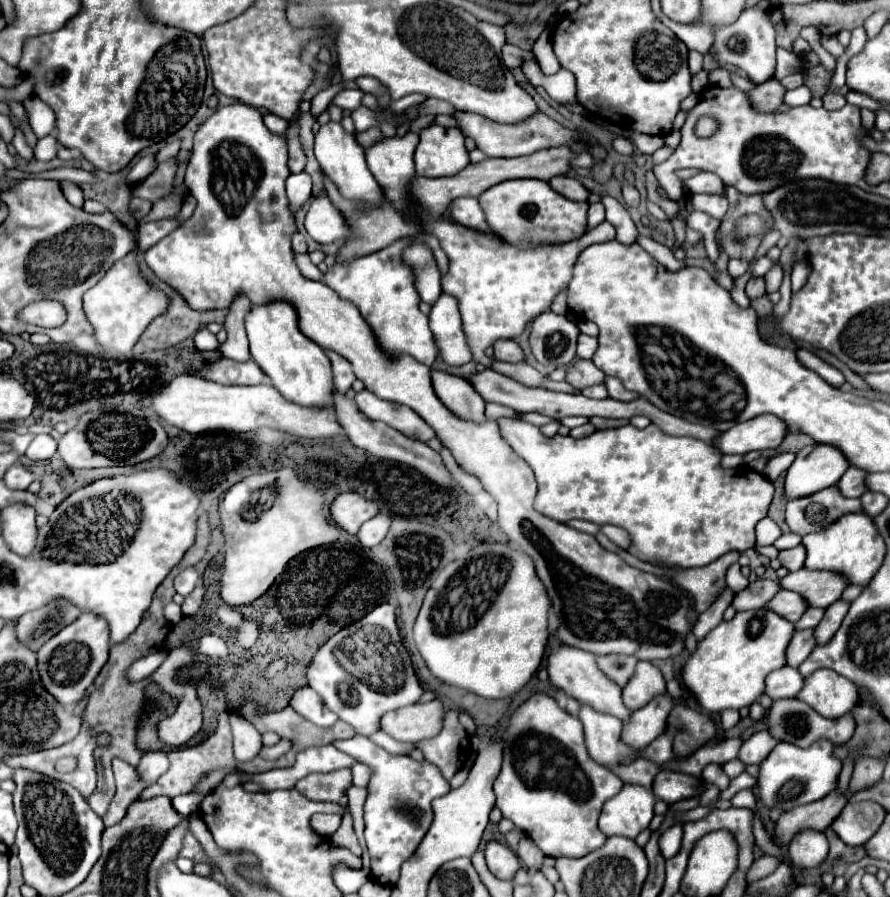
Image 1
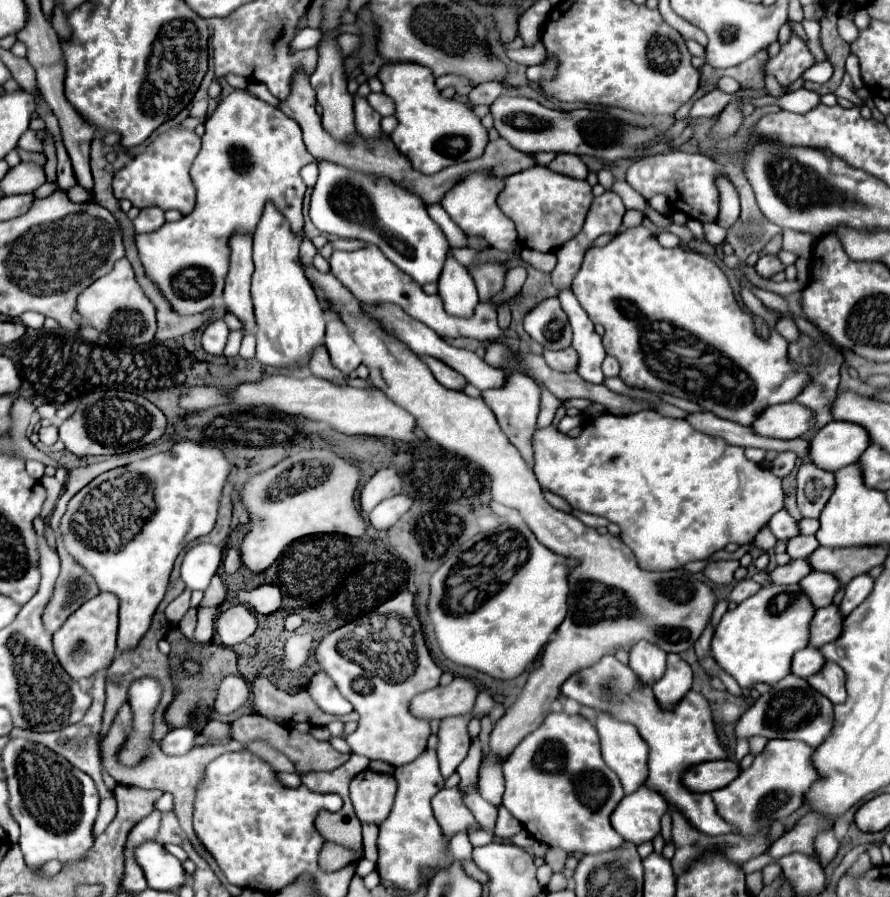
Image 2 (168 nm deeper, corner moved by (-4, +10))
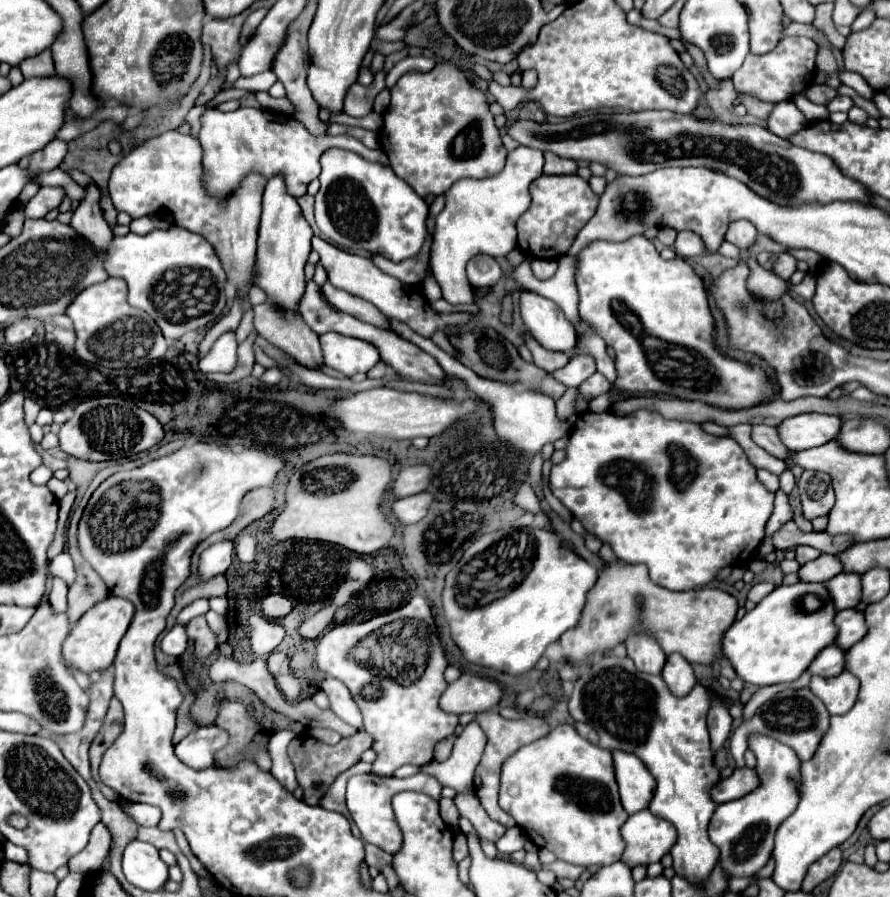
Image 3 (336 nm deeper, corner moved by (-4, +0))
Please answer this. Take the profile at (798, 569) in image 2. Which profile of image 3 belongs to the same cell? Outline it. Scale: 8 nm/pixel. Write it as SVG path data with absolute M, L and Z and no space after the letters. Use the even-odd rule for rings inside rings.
M822 554L820 558L804 564L798 572L800 572L802 582L828 582L828 578L834 578L842 570L844 568L840 566L840 558Z

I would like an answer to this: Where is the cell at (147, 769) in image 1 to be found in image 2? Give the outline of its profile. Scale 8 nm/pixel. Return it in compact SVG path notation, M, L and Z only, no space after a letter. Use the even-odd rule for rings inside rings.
M186 726L186 728L178 728L178 730L170 730L160 742L158 748L166 754L166 756L180 756L186 754L192 748L192 740L194 740L196 732Z

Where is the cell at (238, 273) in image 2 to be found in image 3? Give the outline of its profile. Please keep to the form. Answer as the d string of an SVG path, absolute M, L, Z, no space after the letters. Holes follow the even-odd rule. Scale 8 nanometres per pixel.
M170 130L144 140L114 166L108 180L108 194L118 212L126 212L132 218L168 212L176 218L176 226L206 238L216 248L228 280L246 300L256 262L258 222L266 180L262 174L246 174L244 184L228 194L228 198L214 198L204 190L202 174L202 146L198 138Z

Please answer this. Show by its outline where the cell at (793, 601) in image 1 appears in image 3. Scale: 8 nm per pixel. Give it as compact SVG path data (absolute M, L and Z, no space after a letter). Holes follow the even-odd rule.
M838 574L832 580L828 580L828 590L834 598L834 604L838 610L844 608L856 608L860 604L860 574Z

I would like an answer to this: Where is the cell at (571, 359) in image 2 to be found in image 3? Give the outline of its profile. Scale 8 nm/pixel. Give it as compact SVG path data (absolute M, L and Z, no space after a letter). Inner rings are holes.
M524 332L524 344L532 352L534 364L546 372L554 372L558 368L564 368L568 364L568 356L564 352L550 352L544 346L540 346L528 332Z

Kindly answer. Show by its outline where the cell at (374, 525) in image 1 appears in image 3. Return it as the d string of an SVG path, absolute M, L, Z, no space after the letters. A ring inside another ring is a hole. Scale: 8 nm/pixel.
M430 492L412 494L408 498L396 500L394 506L392 506L392 512L402 524L414 524L420 518L424 518L424 514L428 512L428 506L432 504L432 500L434 500L434 494L430 494Z

